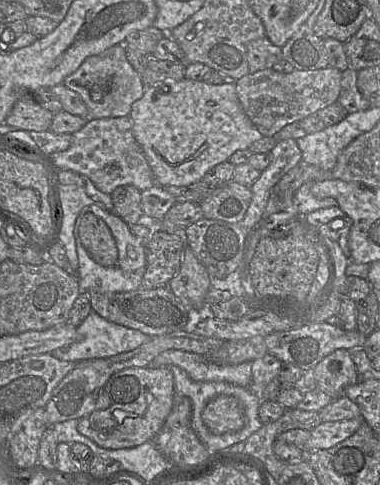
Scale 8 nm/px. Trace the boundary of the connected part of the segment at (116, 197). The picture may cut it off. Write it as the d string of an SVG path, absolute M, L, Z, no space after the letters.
M121 185L116 187L110 195L114 213L129 226L145 220L141 206L141 191L136 187Z

